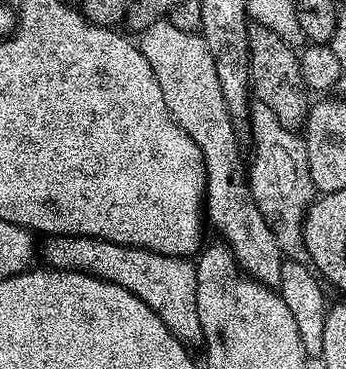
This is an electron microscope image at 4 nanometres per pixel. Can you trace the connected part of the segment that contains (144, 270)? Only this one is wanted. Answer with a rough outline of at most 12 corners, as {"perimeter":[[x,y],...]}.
{"perimeter":[[52,234],[40,258],[140,296],[181,342],[202,342],[196,265]]}

